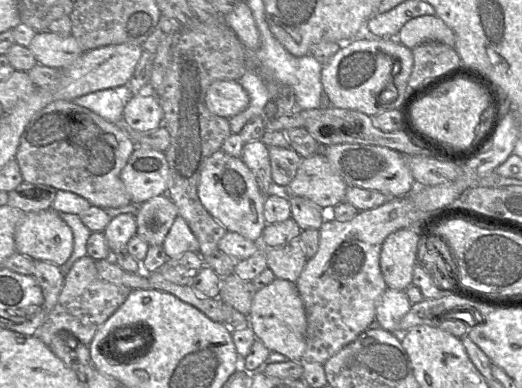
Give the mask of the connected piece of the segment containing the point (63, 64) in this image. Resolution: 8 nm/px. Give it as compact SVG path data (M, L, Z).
M48 31L37 32L28 48L38 64L57 69L66 69L83 53L72 34L63 37Z

